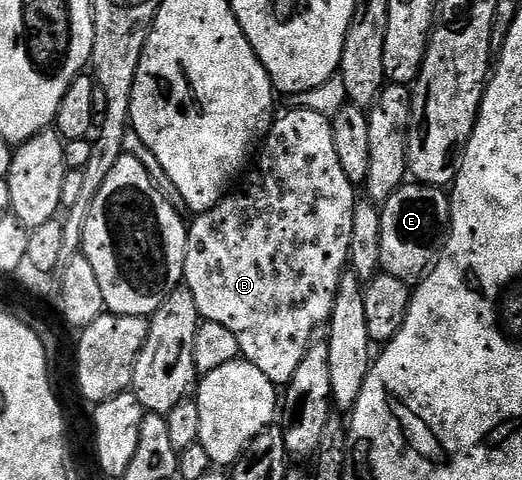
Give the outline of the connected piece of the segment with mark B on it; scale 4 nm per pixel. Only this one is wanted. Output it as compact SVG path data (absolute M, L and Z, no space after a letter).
M301 109L287 110L287 115L279 114L271 122L264 138L261 140L262 152L258 155L258 164L249 172L250 180L233 193L227 194L225 199L218 202L211 211L203 211L193 216L186 232L186 260L184 261L184 286L192 293L192 301L196 301L199 316L207 323L222 325L229 333L236 335L239 341L241 358L247 363L256 365L264 377L268 377L276 385L289 383L296 373L300 361L310 344L312 333L316 325L327 322L333 313L334 298L337 297L339 279L342 278L348 267L350 258L350 239L353 237L353 215L355 184L344 177L344 169L340 169L340 159L336 157L336 147L330 128L331 120L320 113L303 111Z

